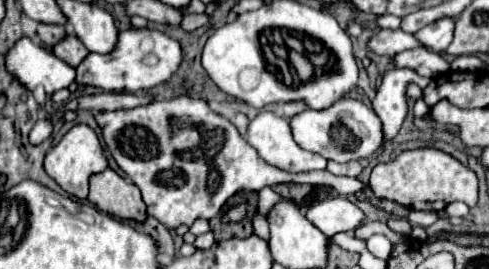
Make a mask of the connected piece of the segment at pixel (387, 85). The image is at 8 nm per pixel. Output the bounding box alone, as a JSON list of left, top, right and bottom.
[371,69,429,141]

